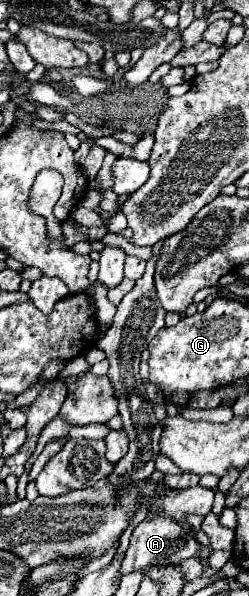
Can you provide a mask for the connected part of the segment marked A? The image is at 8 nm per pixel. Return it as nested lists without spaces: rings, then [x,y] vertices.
[[[147,516],[133,530],[129,550],[121,562],[119,578],[123,578],[123,574],[131,574],[133,570],[145,574],[153,566],[179,566],[187,558],[199,558],[201,560],[201,552],[199,552],[199,544],[197,544],[195,536],[191,536],[191,532],[185,532],[183,526],[179,522],[173,522],[171,518]]]

